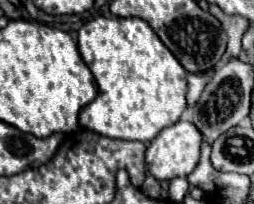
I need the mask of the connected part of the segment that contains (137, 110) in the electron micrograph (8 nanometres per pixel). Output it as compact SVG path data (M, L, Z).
M95 17L77 33L77 49L97 83L97 97L79 111L79 125L111 139L151 141L187 109L187 73L147 21Z

